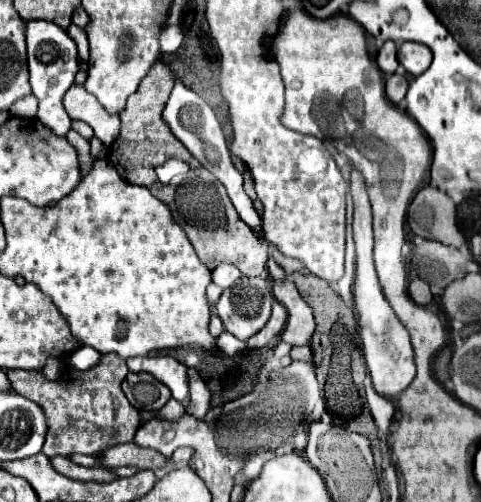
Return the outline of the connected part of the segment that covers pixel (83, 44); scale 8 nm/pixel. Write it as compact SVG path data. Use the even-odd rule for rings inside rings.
M72 23L67 30L67 34L76 43L79 58L83 62L87 62L89 60L89 43L85 30Z

